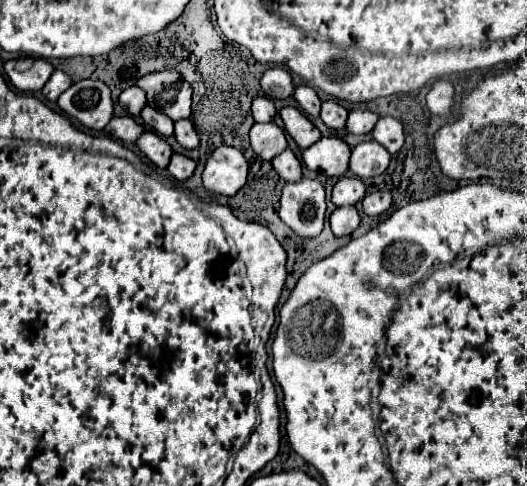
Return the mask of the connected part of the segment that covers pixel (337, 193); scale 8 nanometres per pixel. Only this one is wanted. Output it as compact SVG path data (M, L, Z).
M342 176L332 188L332 202L336 206L354 206L358 200L364 198L364 194L366 194L366 188L360 178Z

